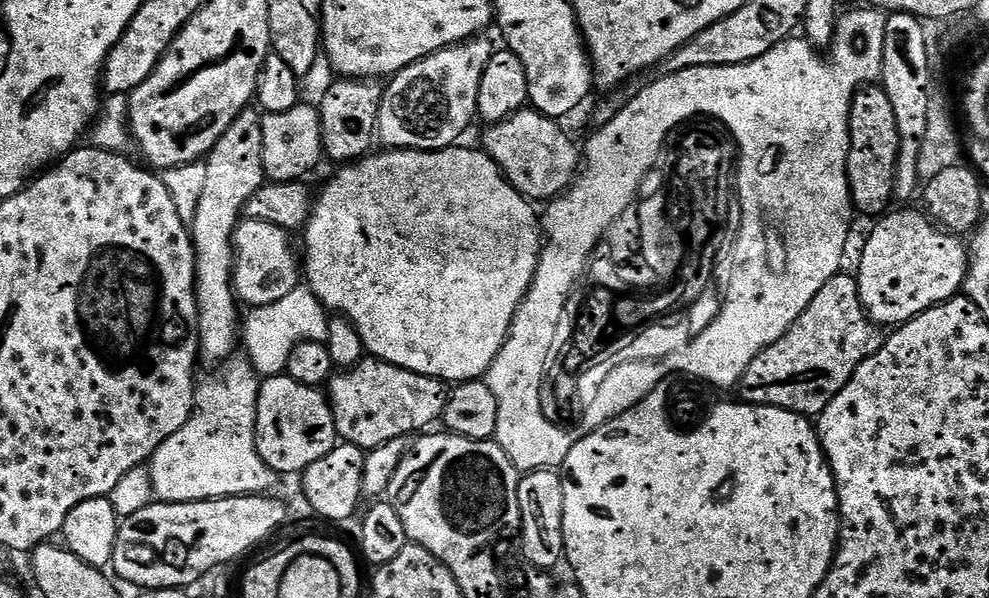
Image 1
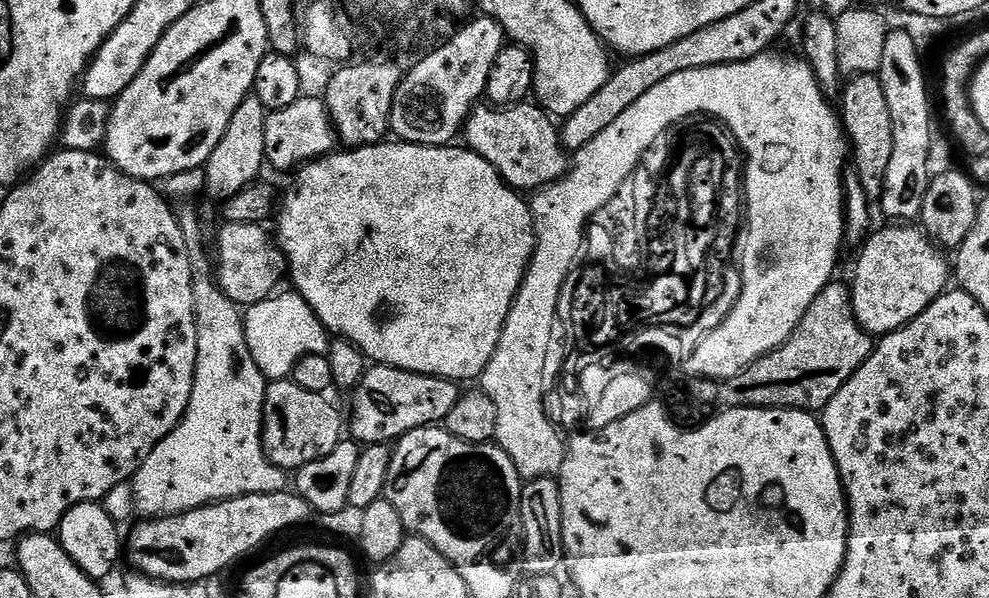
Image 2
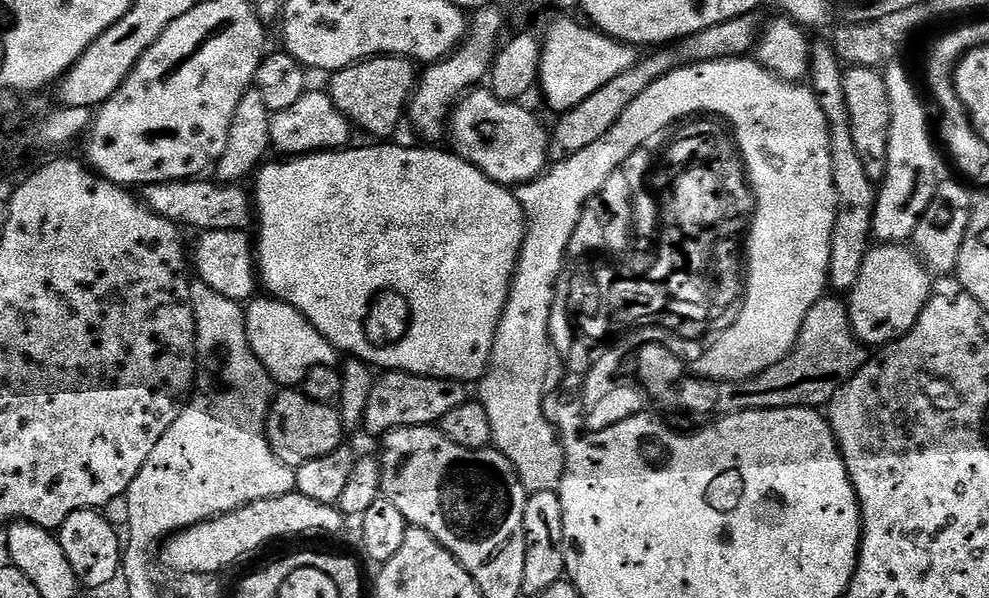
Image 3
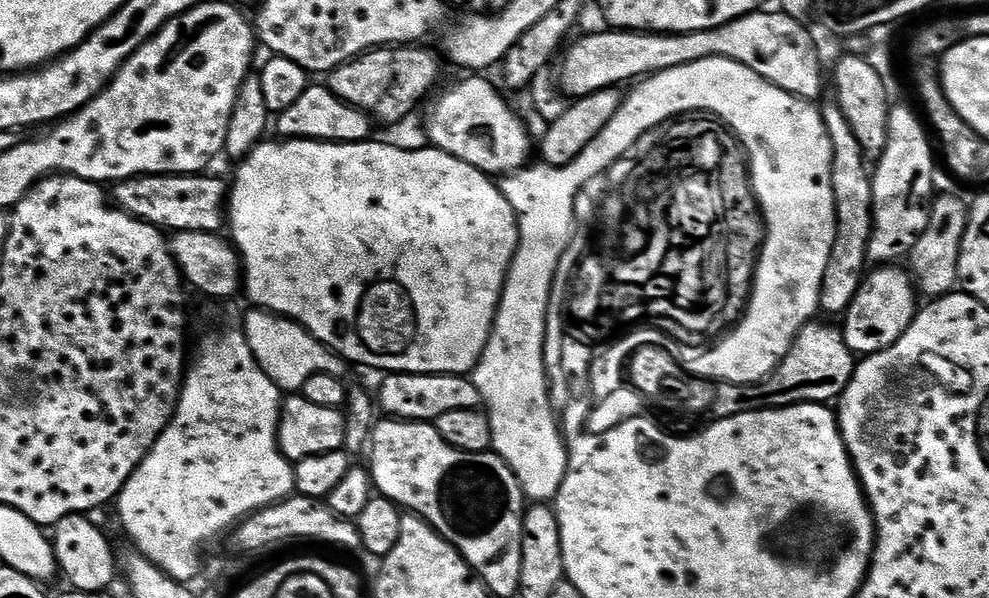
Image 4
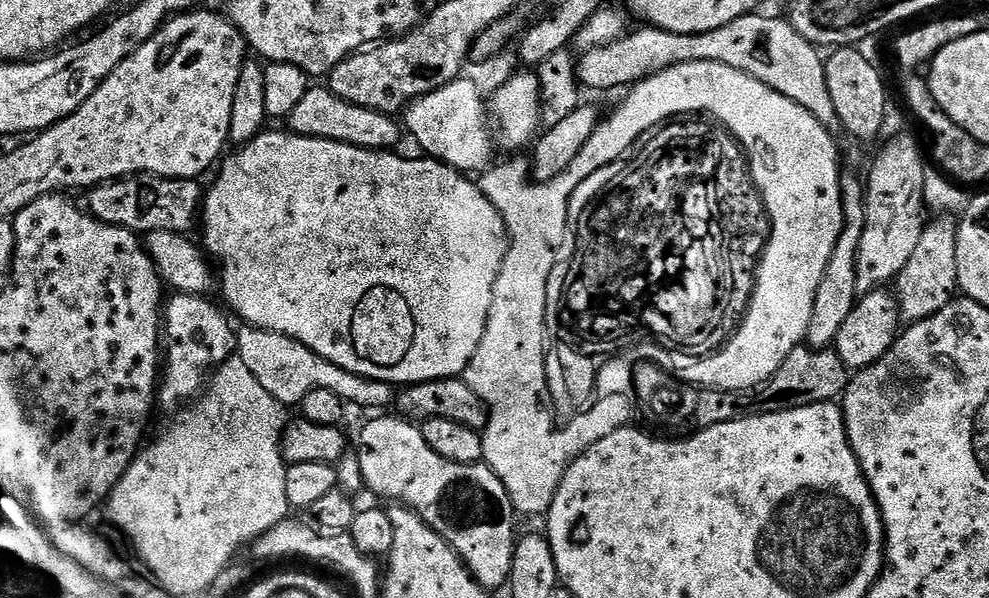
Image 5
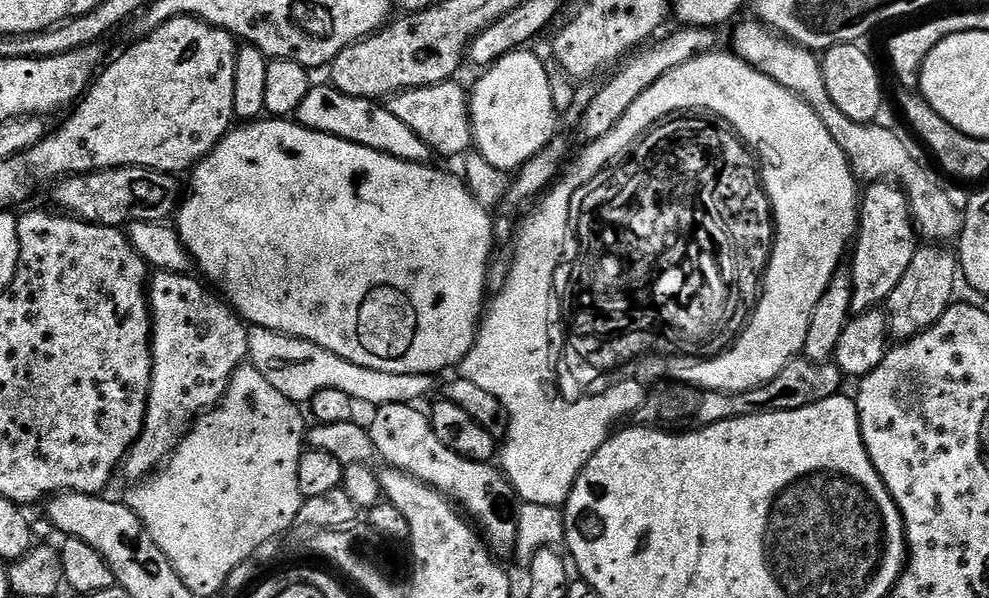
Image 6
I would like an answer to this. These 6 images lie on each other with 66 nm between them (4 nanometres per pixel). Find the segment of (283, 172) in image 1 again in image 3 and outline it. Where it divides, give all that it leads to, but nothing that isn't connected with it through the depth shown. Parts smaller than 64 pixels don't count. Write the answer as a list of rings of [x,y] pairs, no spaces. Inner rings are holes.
[[[320,90],[320,92],[312,91],[305,91],[304,96],[298,98],[298,102],[294,102],[294,106],[290,106],[290,110],[272,113],[272,121],[270,122],[272,148],[275,151],[280,151],[277,153],[281,157],[306,156],[309,152],[335,152],[343,150],[353,143],[352,132],[354,133],[354,125],[344,117],[342,110],[338,110],[338,106],[334,106],[332,97],[324,90]]]

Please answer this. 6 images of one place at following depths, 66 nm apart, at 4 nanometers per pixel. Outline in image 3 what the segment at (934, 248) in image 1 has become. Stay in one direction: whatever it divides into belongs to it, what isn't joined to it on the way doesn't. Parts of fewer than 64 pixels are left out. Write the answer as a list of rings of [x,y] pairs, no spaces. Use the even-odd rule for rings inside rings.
[[[904,244],[873,247],[862,262],[858,282],[854,282],[846,296],[852,329],[860,343],[865,346],[887,346],[911,330],[934,295],[932,280],[933,273],[911,247]]]

